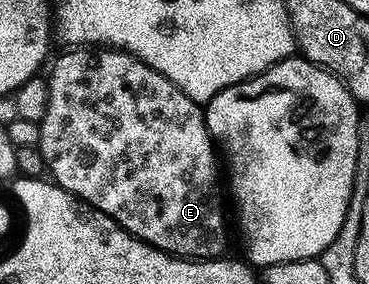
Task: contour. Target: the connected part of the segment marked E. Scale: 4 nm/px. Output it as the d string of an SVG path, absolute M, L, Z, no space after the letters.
M74 46L69 50L62 50L58 57L53 57L49 65L48 79L48 110L44 110L44 118L38 129L37 149L42 152L45 167L52 177L53 183L59 184L64 190L68 190L73 196L77 196L84 204L100 210L105 216L111 216L117 224L128 234L132 234L137 240L151 244L162 252L168 252L172 256L183 258L218 258L223 255L226 248L226 236L218 232L222 228L222 196L218 193L218 156L216 142L210 136L206 125L206 114L203 105L197 100L188 98L188 94L173 84L164 74L152 70L140 58L136 58L130 52L124 52L121 48L109 46Z

